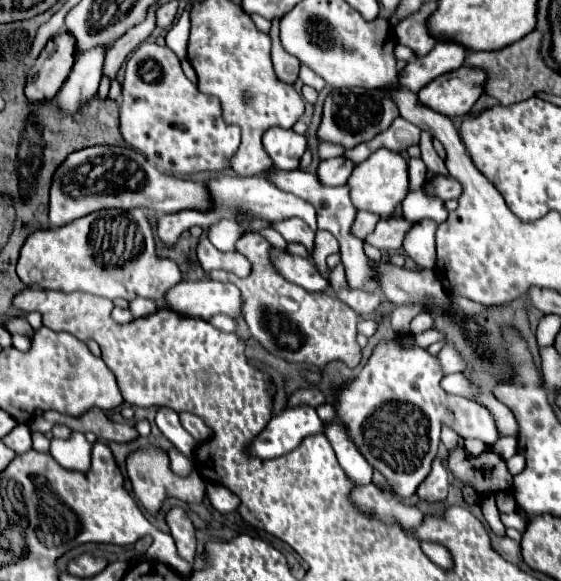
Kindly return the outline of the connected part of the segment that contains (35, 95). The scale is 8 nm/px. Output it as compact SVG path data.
M63 31L47 41L35 65L27 75L25 95L29 101L53 97L69 77L77 55L77 41L69 31Z

